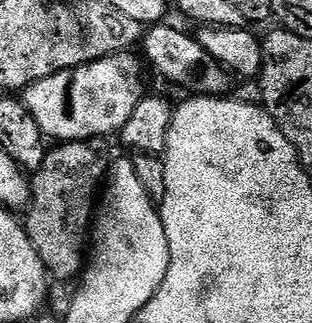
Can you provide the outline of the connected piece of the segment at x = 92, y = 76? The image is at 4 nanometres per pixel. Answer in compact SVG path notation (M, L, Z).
M122 52L119 56L109 56L91 64L81 64L79 68L65 68L62 72L37 80L35 84L29 84L24 89L24 103L32 118L36 118L36 126L40 126L43 137L51 141L54 139L54 142L65 142L110 138L113 132L114 135L121 133L124 122L132 118L132 110L136 110L144 95L142 89L144 64L137 55L135 56L130 52Z

